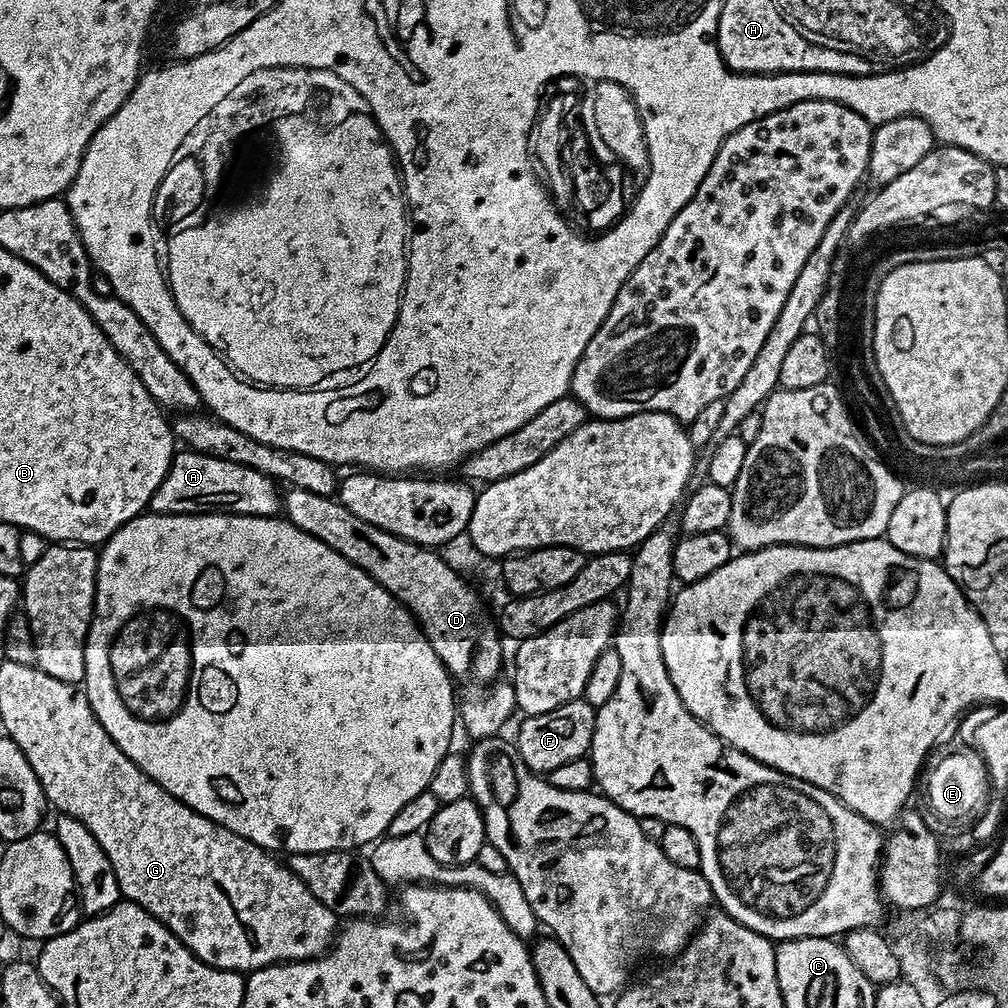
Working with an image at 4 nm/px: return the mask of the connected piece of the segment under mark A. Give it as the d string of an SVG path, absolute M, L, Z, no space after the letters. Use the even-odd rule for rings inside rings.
M180 450L173 455L166 478L162 478L158 490L154 490L150 508L163 516L195 516L202 512L219 512L230 516L276 516L282 508L282 492L277 481L266 474L258 474L258 470L250 470L250 466L238 466L238 462L214 458L210 454Z

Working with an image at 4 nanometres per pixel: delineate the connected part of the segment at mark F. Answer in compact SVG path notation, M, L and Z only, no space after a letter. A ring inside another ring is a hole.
M581 698L566 702L558 706L558 710L550 710L546 714L524 716L521 721L514 741L520 761L534 773L547 774L558 770L558 766L566 762L581 759L591 749L596 725L596 709Z

